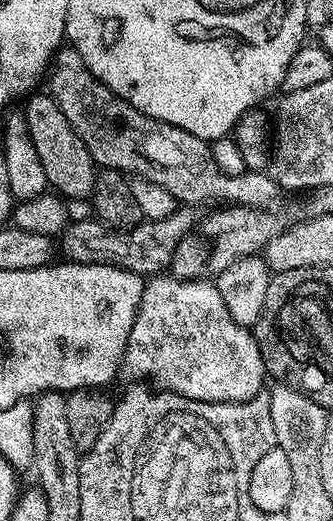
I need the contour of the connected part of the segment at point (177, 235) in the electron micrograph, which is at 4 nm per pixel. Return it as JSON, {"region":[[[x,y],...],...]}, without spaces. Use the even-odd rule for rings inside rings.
{"region":[[[180,205],[164,220],[144,219],[128,230],[115,230],[96,217],[77,223],[69,222],[59,236],[58,251],[64,254],[61,256],[65,260],[74,263],[112,263],[127,271],[152,277],[171,264],[178,241],[184,235],[189,235],[198,222],[196,211],[195,206]]]}

